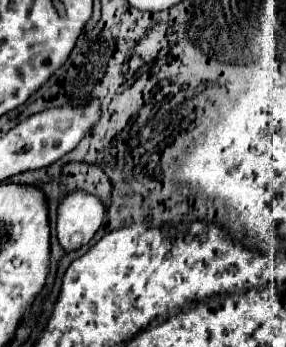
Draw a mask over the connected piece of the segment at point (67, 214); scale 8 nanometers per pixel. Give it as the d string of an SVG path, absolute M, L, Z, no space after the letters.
M84 191L70 193L58 207L58 241L70 253L88 245L104 223L104 205Z

